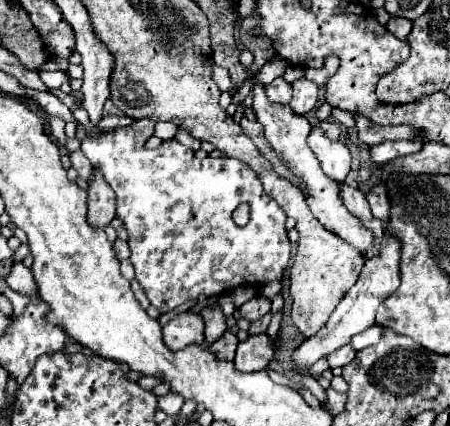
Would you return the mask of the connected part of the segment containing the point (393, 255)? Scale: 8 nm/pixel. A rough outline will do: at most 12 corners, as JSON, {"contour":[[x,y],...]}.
{"contour":[[383,235],[381,255],[331,317],[295,349],[311,367],[375,325],[377,307],[399,287],[401,243]]}

